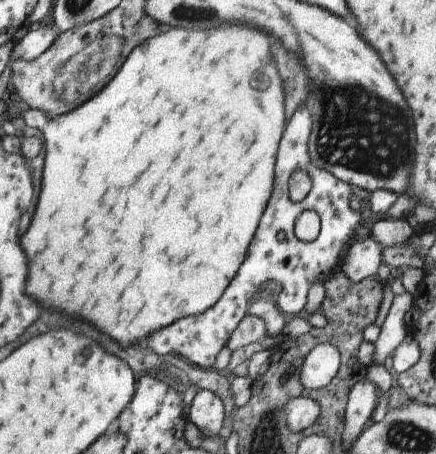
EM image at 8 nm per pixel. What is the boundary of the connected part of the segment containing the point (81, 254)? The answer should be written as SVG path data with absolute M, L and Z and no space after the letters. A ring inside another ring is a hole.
M245 23L224 24L216 29L162 29L160 34L136 46L113 80L80 107L54 119L48 119L44 112L37 109L23 113L26 125L41 132L46 154L42 192L34 222L19 240L26 256L30 258L26 292L34 300L42 302L44 306L82 316L102 332L110 334L110 338L118 340L122 346L135 346L134 340L146 339L151 333L171 326L182 318L203 314L216 305L246 259L273 192L276 152L286 124L284 88L272 56L273 44L276 44L276 40L269 33Z

